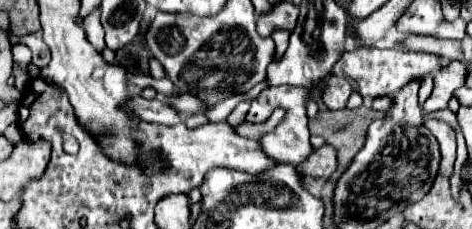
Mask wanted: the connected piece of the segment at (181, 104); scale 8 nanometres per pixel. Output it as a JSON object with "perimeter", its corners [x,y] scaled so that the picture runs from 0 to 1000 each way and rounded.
{"perimeter":[[[383,406],[375,432],[354,432],[354,450],[362,450],[379,493],[434,493],[439,485],[439,459],[409,424],[409,415],[392,415]]]}

